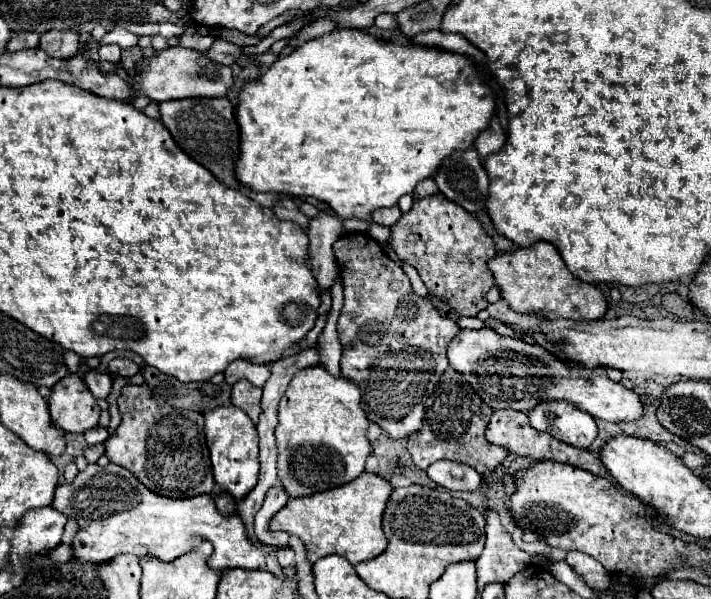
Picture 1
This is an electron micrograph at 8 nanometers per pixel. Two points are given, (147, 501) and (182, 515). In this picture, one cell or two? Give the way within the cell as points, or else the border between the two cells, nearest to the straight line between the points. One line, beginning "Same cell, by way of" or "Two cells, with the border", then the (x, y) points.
Same cell, by way of (163, 510)

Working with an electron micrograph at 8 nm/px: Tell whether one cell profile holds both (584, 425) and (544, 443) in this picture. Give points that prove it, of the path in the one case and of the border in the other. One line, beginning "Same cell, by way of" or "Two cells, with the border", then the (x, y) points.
Two cells, with the border (528, 413), (530, 424), (536, 430), (548, 432), (554, 438), (566, 444), (571, 444), (576, 448), (588, 449)

